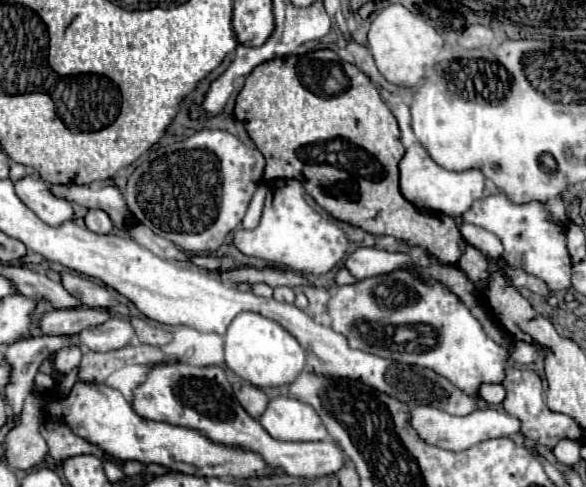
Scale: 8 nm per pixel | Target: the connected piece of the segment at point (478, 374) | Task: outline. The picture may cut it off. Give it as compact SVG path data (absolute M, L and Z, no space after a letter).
M394 270L394 272L386 274L386 276L372 276L372 278L366 278L366 280L360 280L360 282L356 282L356 284L352 284L352 286L340 286L340 288L334 292L334 296L330 298L330 302L328 302L328 314L330 314L330 318L332 318L332 328L334 328L336 332L344 334L344 336L348 338L348 342L350 342L352 348L358 348L358 350L364 350L364 352L372 352L372 354L382 356L382 358L392 358L392 360L398 360L398 362L404 362L404 364L416 364L416 366L432 368L432 370L438 372L440 376L448 378L454 386L458 386L460 390L464 390L466 394L474 394L474 396L476 396L480 384L484 384L484 382L502 382L502 380L504 380L504 368L506 368L506 364L508 364L508 350L506 350L504 346L492 342L492 340L482 332L480 322L478 322L478 320L470 314L470 310L458 300L458 296L454 296L448 288L444 288L442 284L434 284L434 286L424 284L424 282L416 280L416 276L414 276L412 272L408 272L408 270Z

